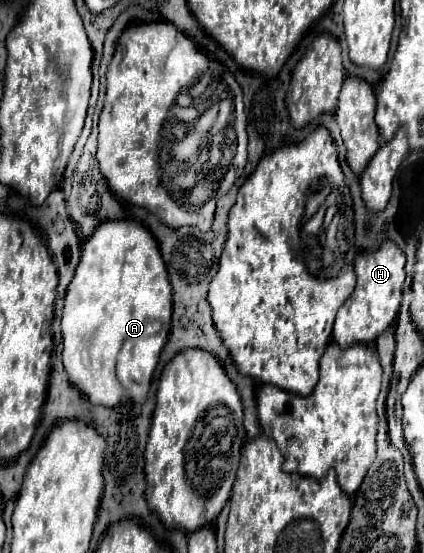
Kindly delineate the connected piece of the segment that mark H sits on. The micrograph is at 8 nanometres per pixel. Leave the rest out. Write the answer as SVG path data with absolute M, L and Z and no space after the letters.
M385 240L375 252L363 252L355 258L357 286L347 302L339 308L333 328L333 340L341 346L347 344L373 344L381 332L385 332L397 318L401 304L401 290L405 282L405 254L397 244Z

